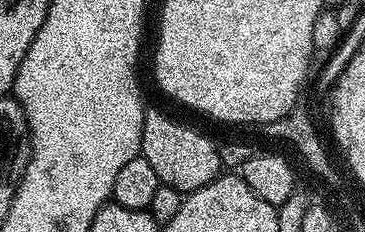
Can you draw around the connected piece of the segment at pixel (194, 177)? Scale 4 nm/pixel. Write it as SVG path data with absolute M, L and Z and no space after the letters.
M148 110L144 114L139 149L141 158L153 165L160 184L177 189L180 193L190 193L209 185L221 171L217 143L159 111Z

